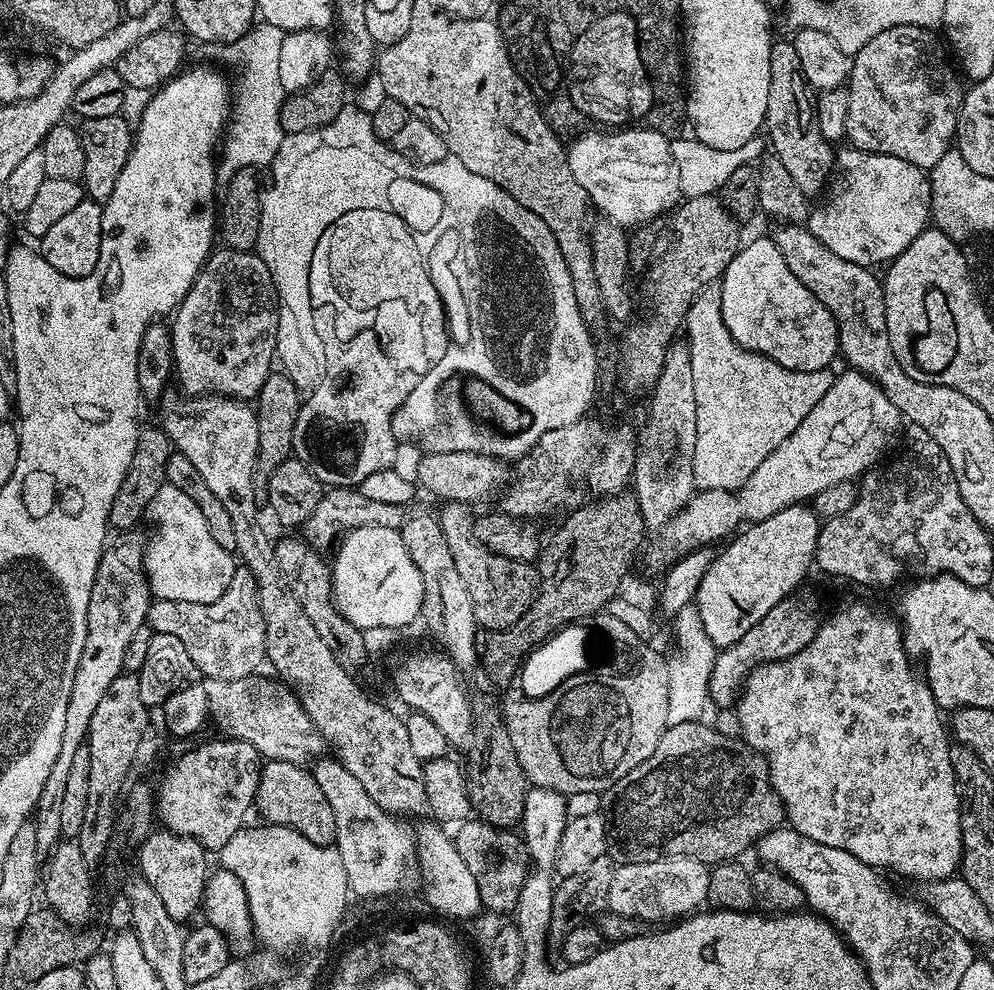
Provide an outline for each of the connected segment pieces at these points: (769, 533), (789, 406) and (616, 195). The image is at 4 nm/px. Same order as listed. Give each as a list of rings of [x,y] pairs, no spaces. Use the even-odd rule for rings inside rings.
[[[807,503],[786,506],[786,510],[770,514],[770,518],[747,525],[723,545],[724,549],[716,552],[710,570],[702,574],[702,582],[696,591],[694,614],[702,620],[702,630],[706,632],[710,642],[716,644],[717,649],[729,648],[731,644],[738,642],[738,638],[742,638],[742,634],[746,634],[746,630],[750,630],[754,622],[766,618],[766,614],[770,614],[770,610],[774,610],[778,602],[793,595],[803,585],[800,583],[803,582],[808,567],[811,569],[816,559],[821,523],[820,517]]]
[[[718,314],[712,316],[700,316],[689,319],[686,324],[686,343],[690,350],[690,370],[694,370],[694,402],[696,403],[696,441],[694,442],[694,482],[697,489],[703,490],[722,490],[727,488],[735,490],[740,488],[749,478],[750,474],[754,474],[754,470],[758,470],[758,466],[763,460],[771,454],[776,445],[782,443],[787,436],[792,434],[794,430],[798,430],[798,422],[802,422],[802,418],[806,418],[806,414],[810,414],[810,410],[814,410],[814,406],[818,402],[818,398],[822,398],[822,394],[832,385],[834,379],[833,373],[828,370],[814,370],[813,372],[795,372],[789,368],[781,368],[778,362],[774,362],[770,358],[760,355],[755,350],[743,348],[739,342],[731,336],[726,330],[724,319]],[[752,388],[761,388],[760,400],[752,400],[756,396],[756,392]]]
[[[628,126],[623,130],[592,130],[583,136],[576,137],[571,141],[570,147],[567,149],[568,165],[570,170],[574,174],[574,178],[578,182],[578,186],[582,186],[582,190],[586,190],[591,207],[596,208],[601,212],[603,219],[607,223],[625,230],[631,230],[636,228],[639,224],[648,224],[655,216],[663,217],[665,213],[676,207],[678,201],[681,199],[682,193],[680,190],[680,179],[678,178],[678,170],[676,169],[676,163],[672,157],[672,145],[670,140],[664,136],[664,133],[656,131],[654,128],[647,126]]]

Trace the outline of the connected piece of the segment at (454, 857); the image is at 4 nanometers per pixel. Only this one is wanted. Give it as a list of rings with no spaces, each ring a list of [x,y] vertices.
[[[427,822],[420,829],[415,829],[416,838],[416,863],[418,876],[421,881],[425,880],[424,896],[428,904],[433,908],[433,913],[453,921],[468,920],[482,912],[480,895],[478,894],[478,882],[474,882],[474,876],[462,862],[462,856],[458,854],[455,839],[448,836],[443,827],[435,822]]]

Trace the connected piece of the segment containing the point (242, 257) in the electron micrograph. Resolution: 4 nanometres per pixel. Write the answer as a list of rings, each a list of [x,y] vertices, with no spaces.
[[[217,247],[204,261],[196,281],[192,283],[192,289],[171,320],[174,376],[176,380],[180,379],[179,387],[185,393],[223,394],[245,402],[259,396],[264,380],[274,368],[279,322],[276,287],[260,254]]]

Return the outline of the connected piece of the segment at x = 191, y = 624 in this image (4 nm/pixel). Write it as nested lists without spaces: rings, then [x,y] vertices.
[[[243,566],[237,567],[230,586],[226,586],[226,594],[209,604],[153,599],[148,607],[146,624],[153,633],[174,634],[174,638],[186,646],[186,654],[190,654],[197,673],[208,680],[240,680],[253,675],[259,669],[256,667],[260,663],[263,665],[266,660],[268,631],[264,628],[264,615],[260,609],[260,591],[256,589],[256,580],[251,572]]]

